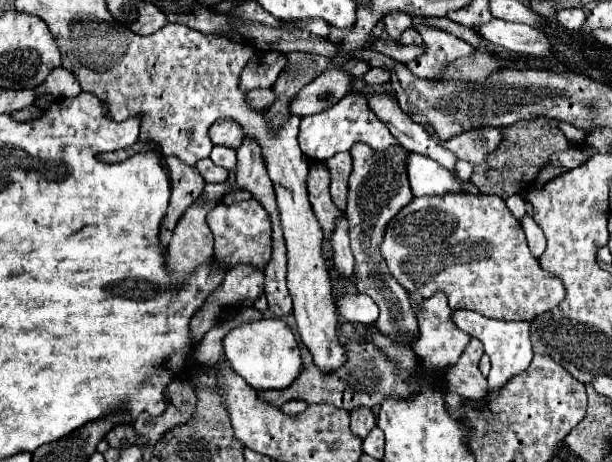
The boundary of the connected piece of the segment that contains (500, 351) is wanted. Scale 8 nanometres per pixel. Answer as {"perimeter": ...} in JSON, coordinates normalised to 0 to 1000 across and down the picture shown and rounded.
{"perimeter":[[[763,669],[743,673],[740,695],[747,699],[747,708],[753,708],[770,729],[776,729],[789,742],[792,764],[802,777],[802,807],[796,816],[799,846],[815,846],[835,816],[855,807],[864,794],[864,786],[871,777],[871,755],[868,755],[868,738],[864,738],[864,699],[861,695],[815,695],[815,690],[799,690],[799,686],[789,686],[783,677],[763,673]]]}

